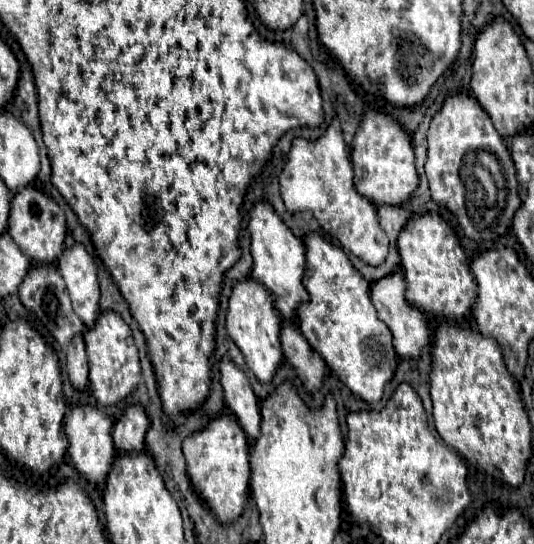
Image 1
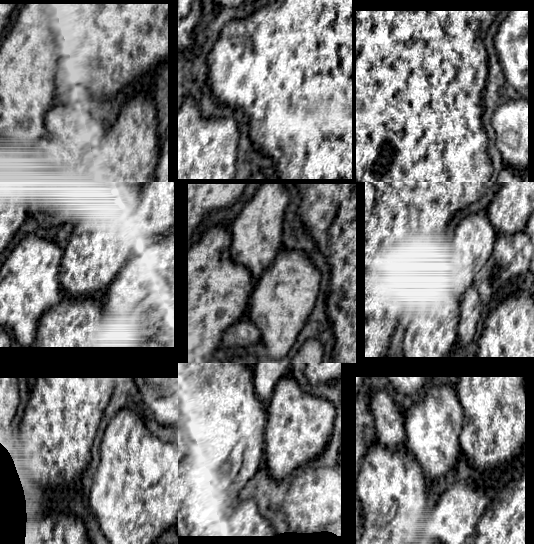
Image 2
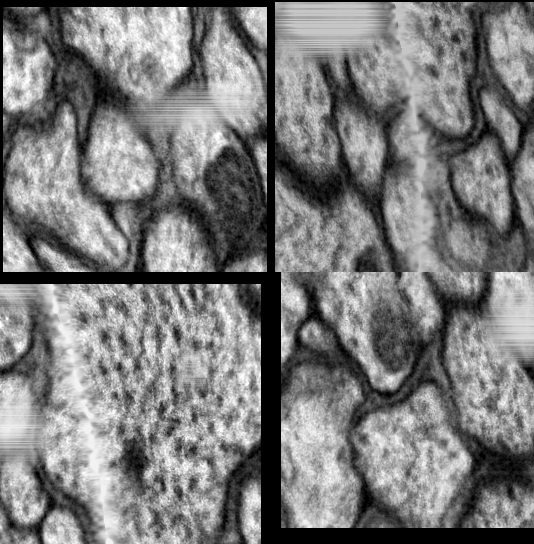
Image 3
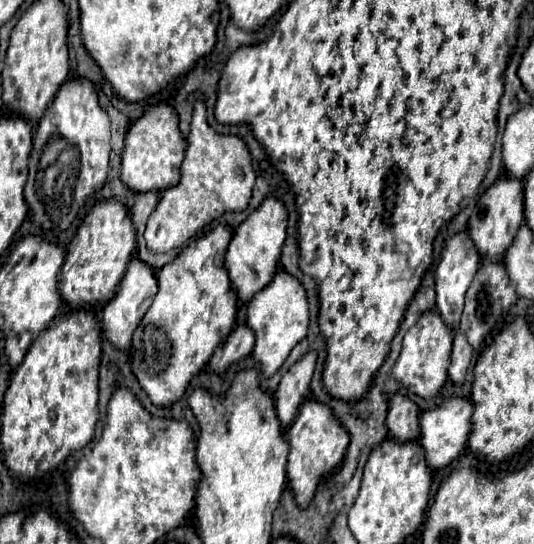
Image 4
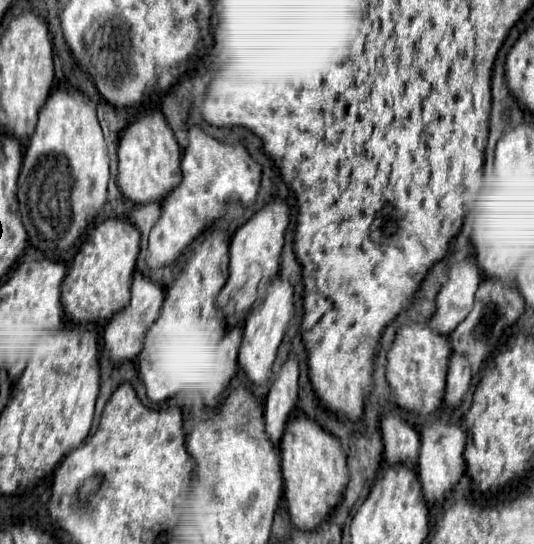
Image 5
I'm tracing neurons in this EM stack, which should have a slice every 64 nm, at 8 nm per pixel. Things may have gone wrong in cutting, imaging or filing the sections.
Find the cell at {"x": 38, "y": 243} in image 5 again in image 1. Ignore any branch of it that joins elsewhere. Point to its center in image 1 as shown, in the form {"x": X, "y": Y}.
{"x": 460, "y": 136}

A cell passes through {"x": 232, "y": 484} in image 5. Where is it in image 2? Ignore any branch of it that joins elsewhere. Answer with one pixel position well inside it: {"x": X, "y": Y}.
{"x": 215, "y": 407}

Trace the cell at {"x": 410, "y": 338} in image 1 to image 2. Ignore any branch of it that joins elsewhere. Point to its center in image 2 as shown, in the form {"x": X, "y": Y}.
{"x": 124, "y": 296}

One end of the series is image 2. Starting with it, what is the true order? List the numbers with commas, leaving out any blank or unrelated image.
2, 3, 4, 1, 5

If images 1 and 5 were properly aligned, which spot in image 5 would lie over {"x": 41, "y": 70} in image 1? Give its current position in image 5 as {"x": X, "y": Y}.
{"x": 484, "y": 64}

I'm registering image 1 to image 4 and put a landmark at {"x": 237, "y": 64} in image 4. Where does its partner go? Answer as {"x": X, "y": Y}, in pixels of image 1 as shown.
{"x": 298, "y": 59}

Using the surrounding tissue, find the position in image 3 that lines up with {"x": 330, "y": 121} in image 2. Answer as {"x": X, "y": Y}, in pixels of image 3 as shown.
{"x": 191, "y": 432}

